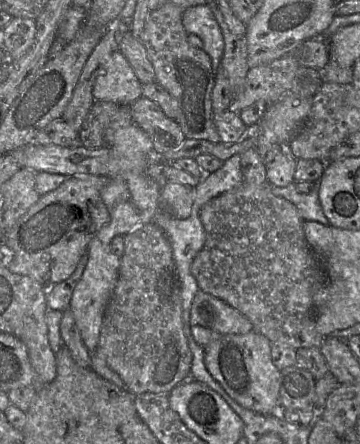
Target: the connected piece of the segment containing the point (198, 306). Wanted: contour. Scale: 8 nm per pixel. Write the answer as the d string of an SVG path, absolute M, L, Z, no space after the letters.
M200 289L191 305L189 325L192 337L202 347L224 335L244 335L254 330L254 325L241 312Z

